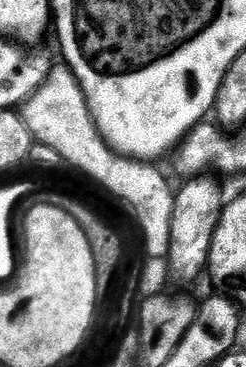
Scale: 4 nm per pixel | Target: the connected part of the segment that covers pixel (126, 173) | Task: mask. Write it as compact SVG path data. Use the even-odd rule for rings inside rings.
M51 65L50 74L44 84L40 84L40 88L24 103L20 113L35 143L54 148L66 166L75 166L80 173L99 182L108 193L123 198L134 209L134 214L142 225L146 250L151 254L151 259L162 260L169 255L175 191L172 186L170 190L165 176L154 167L157 165L143 164L127 158L106 143L98 125L94 123L84 92L69 66Z

